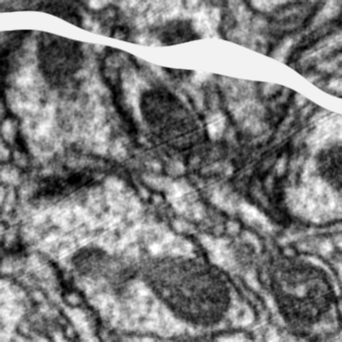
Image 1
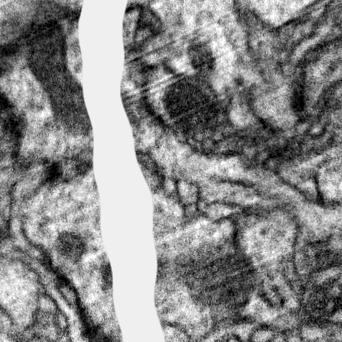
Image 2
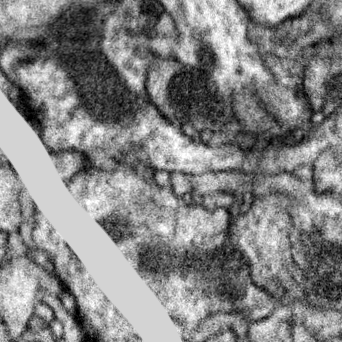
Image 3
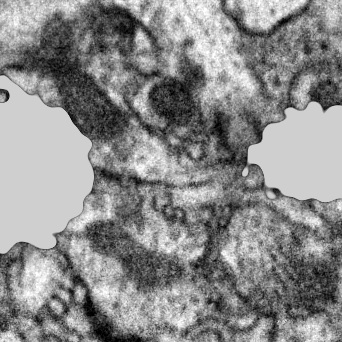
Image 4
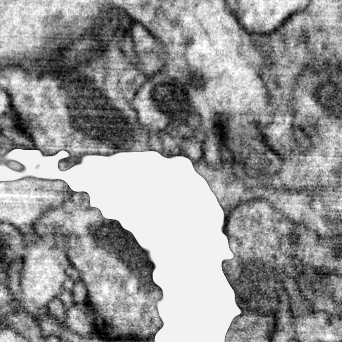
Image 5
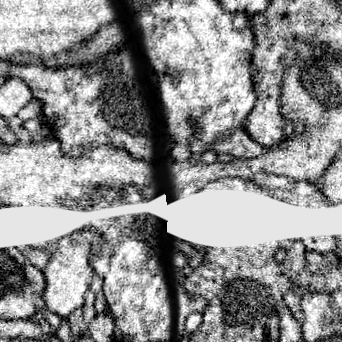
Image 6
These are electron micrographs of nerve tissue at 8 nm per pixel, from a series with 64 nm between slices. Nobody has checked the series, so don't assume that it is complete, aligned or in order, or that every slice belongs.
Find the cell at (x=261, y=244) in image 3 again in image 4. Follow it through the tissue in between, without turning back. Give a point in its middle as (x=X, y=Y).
(x=244, y=250)

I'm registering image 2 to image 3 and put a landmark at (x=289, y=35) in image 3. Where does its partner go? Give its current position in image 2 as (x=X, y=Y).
(x=292, y=39)

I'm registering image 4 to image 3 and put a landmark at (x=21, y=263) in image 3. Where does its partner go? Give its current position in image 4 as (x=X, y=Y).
(x=32, y=256)

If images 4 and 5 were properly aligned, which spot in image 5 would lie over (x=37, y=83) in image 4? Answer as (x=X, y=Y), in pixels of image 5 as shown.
(x=37, y=83)

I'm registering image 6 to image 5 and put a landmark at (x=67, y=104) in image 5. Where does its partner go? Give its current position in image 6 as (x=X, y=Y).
(x=91, y=95)

